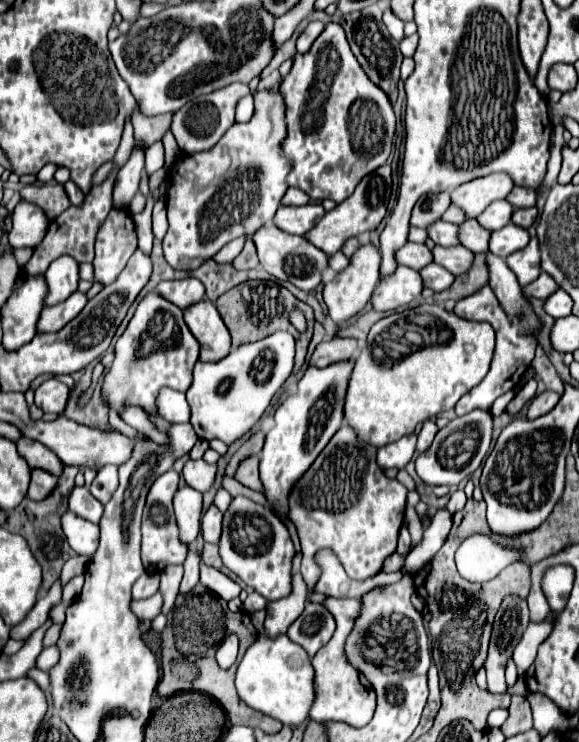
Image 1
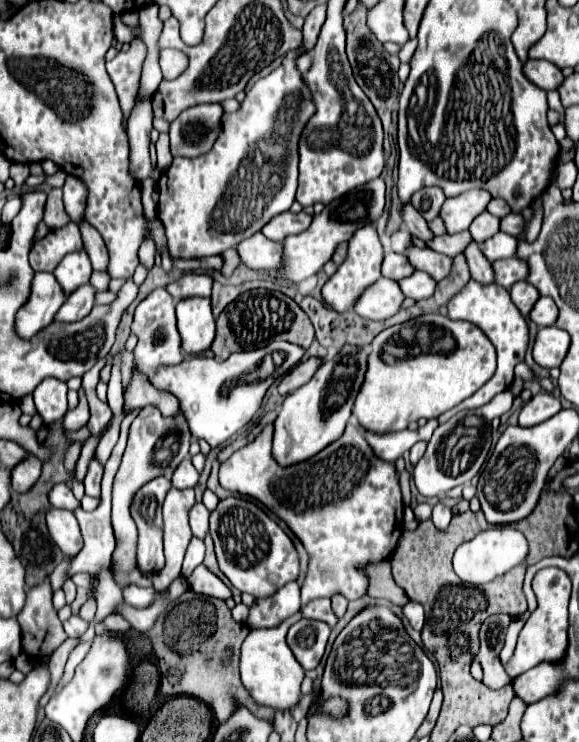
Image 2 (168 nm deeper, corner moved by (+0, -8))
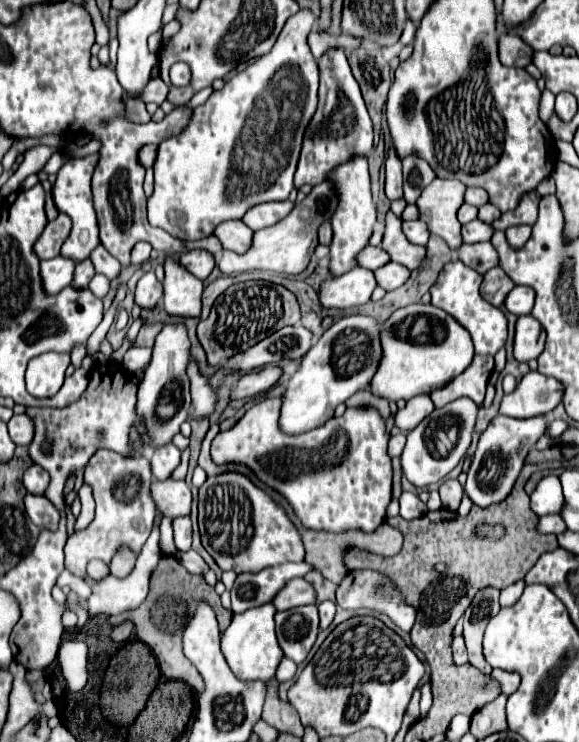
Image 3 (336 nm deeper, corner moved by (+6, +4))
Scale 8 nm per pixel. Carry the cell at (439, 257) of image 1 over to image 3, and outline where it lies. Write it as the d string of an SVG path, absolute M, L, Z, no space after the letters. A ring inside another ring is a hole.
M389 210L386 215L385 234L383 234L383 242L381 248L389 254L389 258L409 270L415 270L421 260L425 258L425 246L417 246L411 244L403 230L401 230L401 222L399 218Z

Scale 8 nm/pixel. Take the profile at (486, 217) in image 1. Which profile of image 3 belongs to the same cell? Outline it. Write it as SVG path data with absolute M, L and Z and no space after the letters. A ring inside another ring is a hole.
M463 204L463 206L459 208L459 212L457 212L457 220L459 220L461 224L467 224L467 222L471 222L471 220L475 220L475 218L477 218L477 208L475 208L475 206Z

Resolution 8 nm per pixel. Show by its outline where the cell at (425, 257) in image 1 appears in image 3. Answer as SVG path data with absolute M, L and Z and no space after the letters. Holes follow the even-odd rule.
M365 246L359 254L357 254L357 266L361 268L369 268L369 270L377 270L381 266L385 266L389 262L389 258L385 256L385 252L381 252L379 246Z

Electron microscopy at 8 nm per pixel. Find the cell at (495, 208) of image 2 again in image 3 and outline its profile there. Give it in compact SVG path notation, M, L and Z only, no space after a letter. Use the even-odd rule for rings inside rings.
M467 188L465 190L465 202L471 204L471 206L481 206L487 202L487 196L485 196L485 190L483 188Z

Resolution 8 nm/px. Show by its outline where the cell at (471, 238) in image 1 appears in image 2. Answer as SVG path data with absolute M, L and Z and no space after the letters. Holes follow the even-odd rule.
M459 232L459 234L443 234L443 236L435 236L435 240L431 244L427 244L429 248L447 254L449 258L453 258L455 254L465 252L463 248L467 248L473 242L473 238L469 236L469 232Z

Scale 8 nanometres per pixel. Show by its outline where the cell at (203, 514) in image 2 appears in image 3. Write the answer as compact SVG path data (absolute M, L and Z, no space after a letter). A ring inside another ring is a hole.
M153 480L151 498L155 502L155 510L169 518L187 516L191 510L191 490L185 480Z

